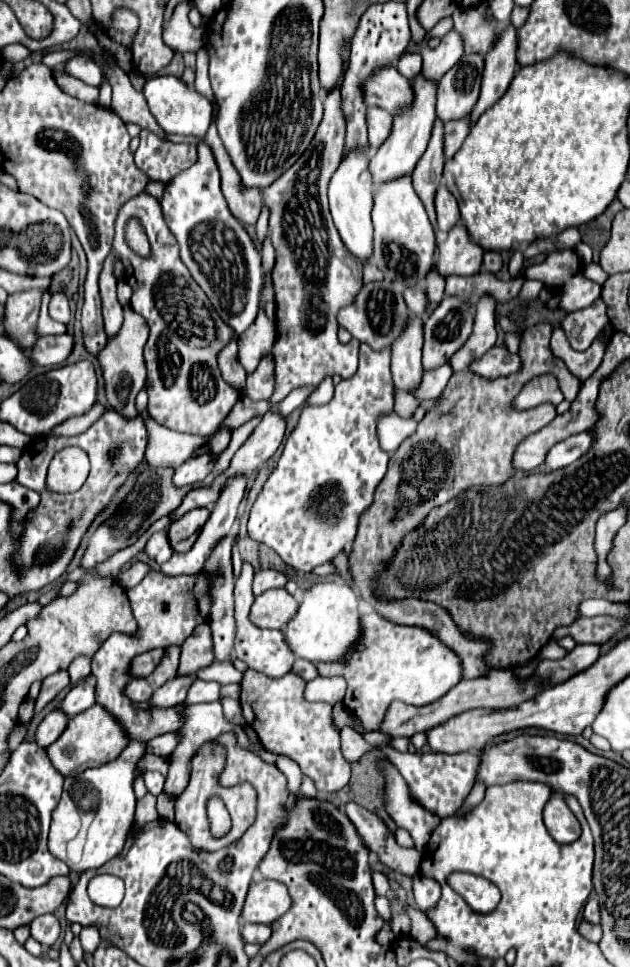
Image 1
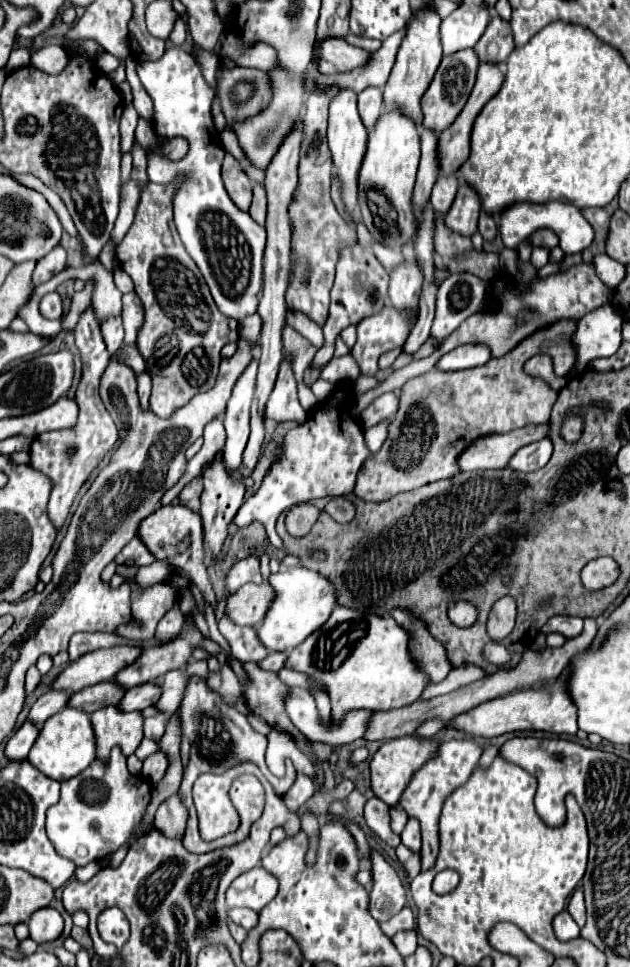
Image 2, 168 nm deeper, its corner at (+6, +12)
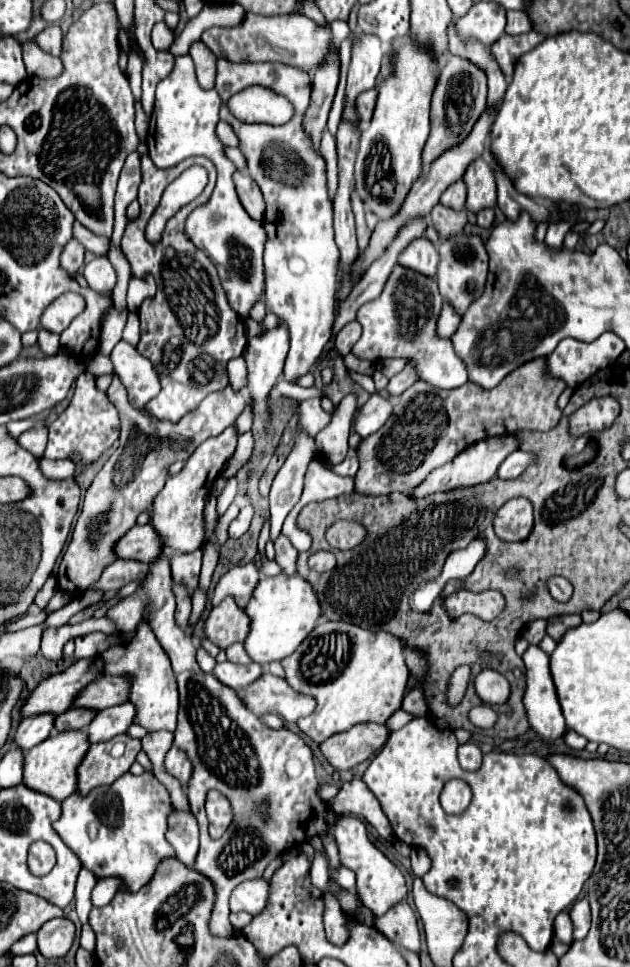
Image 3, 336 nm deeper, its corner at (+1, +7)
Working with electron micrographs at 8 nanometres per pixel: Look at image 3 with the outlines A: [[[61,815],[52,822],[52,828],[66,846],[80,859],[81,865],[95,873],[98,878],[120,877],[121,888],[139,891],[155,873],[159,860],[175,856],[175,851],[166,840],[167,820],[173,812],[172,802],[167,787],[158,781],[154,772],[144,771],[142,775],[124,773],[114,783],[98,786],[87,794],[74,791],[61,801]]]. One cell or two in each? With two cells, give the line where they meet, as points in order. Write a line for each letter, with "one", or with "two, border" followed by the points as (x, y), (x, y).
A: one

